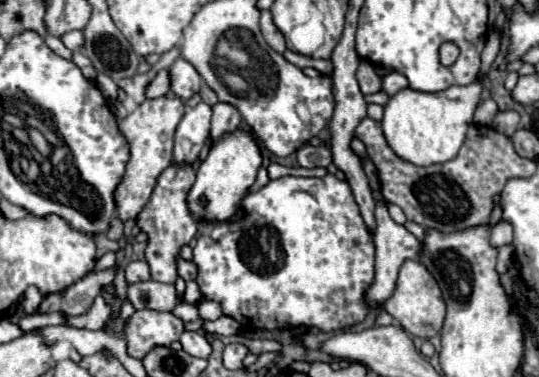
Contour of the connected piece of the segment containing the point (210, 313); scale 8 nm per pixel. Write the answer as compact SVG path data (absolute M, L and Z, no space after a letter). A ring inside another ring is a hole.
M203 299L203 301L199 301L197 309L199 309L201 319L205 319L205 321L213 321L213 319L221 317L221 305L217 305L217 301L205 301Z

